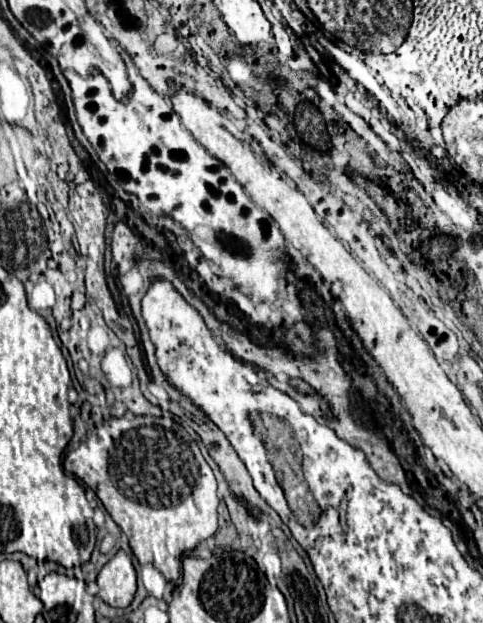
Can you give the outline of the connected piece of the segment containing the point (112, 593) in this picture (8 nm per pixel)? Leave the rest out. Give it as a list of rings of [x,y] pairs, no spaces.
[[[117,551],[97,575],[99,597],[111,607],[127,607],[133,601],[137,583],[135,583],[135,567],[131,557],[125,551]]]

